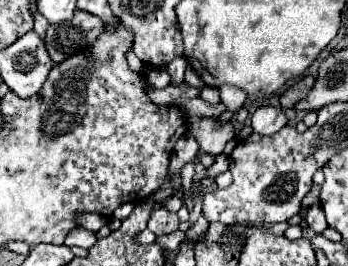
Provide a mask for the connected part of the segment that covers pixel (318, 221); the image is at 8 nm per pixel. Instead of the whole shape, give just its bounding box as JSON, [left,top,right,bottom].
[303,205,327,233]

